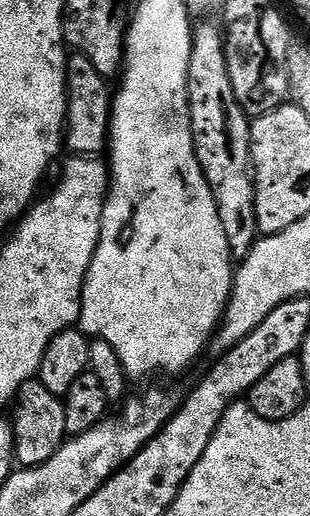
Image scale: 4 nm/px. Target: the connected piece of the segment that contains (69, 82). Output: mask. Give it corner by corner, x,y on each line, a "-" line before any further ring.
73,52
65,62
65,126
63,144
75,156
96,157
106,151
109,143
109,123
113,121
113,97
110,81
83,54

